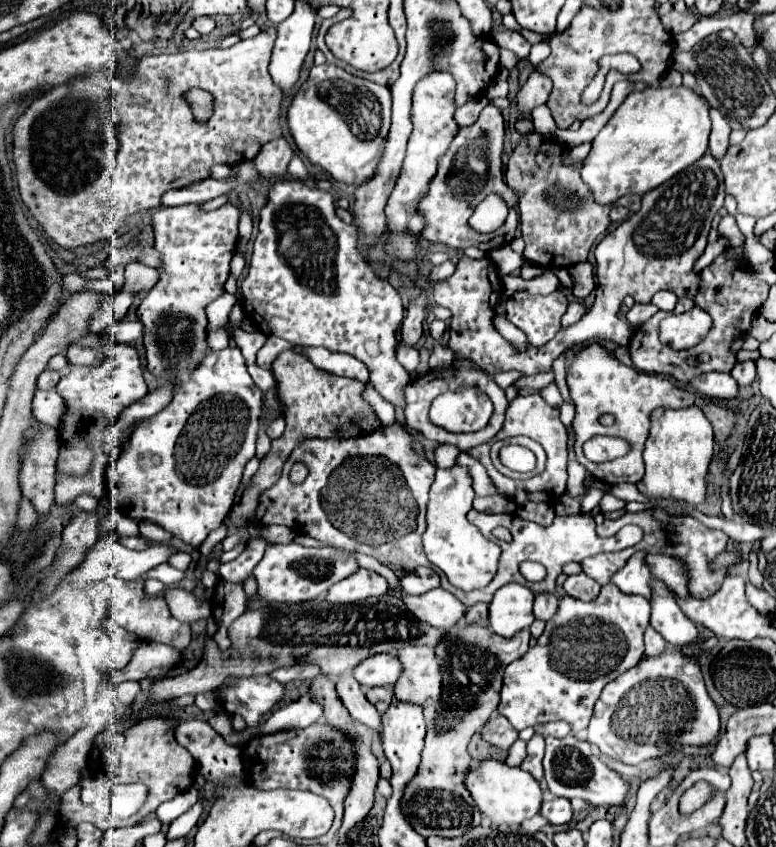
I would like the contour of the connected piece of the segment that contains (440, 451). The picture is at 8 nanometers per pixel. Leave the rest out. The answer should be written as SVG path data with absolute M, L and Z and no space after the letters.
M438 445L436 447L436 461L438 461L438 467L440 469L450 469L450 467L456 467L456 459L460 455L460 449L454 447L454 445Z

